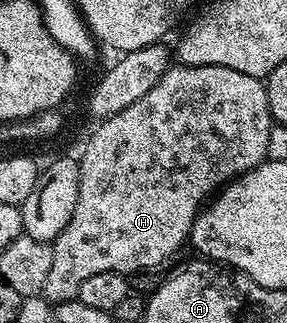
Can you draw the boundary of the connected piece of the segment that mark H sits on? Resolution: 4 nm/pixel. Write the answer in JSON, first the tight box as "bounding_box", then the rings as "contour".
{"bounding_box":[42,64,271,306],"contour":[[[179,64],[177,67],[167,69],[165,75],[156,83],[156,87],[152,87],[152,91],[148,91],[148,95],[136,99],[136,103],[132,103],[132,107],[124,107],[124,111],[105,118],[99,124],[102,126],[91,135],[90,142],[87,143],[86,150],[83,151],[82,157],[80,156],[78,161],[80,183],[78,184],[76,211],[72,211],[72,219],[68,219],[68,227],[64,227],[64,231],[60,231],[58,238],[52,242],[54,246],[52,267],[48,270],[48,279],[44,283],[42,297],[50,300],[51,306],[56,306],[65,301],[75,300],[80,291],[80,283],[84,283],[84,279],[89,279],[91,275],[96,275],[99,271],[116,271],[134,275],[137,269],[154,269],[157,265],[164,264],[182,244],[184,246],[187,244],[190,229],[194,226],[203,202],[219,187],[229,185],[235,177],[252,171],[257,165],[261,165],[263,161],[267,160],[271,124],[266,86],[259,78],[244,75],[244,71],[232,71],[232,67],[220,67],[219,65]]]}

